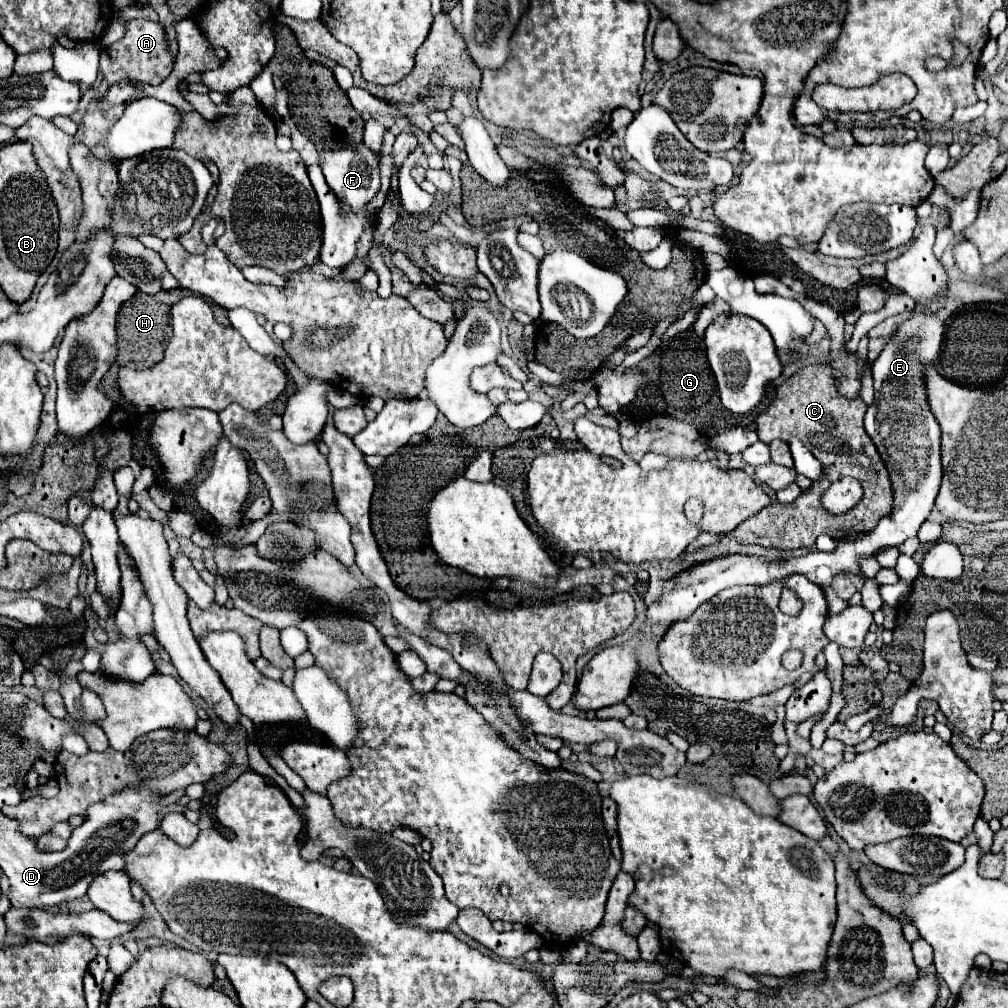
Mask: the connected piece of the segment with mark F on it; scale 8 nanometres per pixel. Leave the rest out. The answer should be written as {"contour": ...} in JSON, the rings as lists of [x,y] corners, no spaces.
{"contour":[[[319,143],[319,159],[321,159],[321,169],[327,179],[327,185],[335,193],[335,197],[351,209],[351,213],[357,213],[363,209],[379,191],[379,175],[377,175],[377,157],[361,143],[357,147],[345,147],[345,149],[331,149],[325,147],[325,143]]]}

